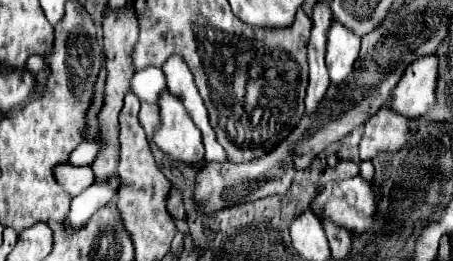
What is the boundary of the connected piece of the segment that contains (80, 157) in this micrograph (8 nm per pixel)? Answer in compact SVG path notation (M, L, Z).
M83 141L83 143L71 153L69 163L71 163L71 165L91 165L97 153L99 153L99 149L97 149L95 143L91 143L91 141Z

